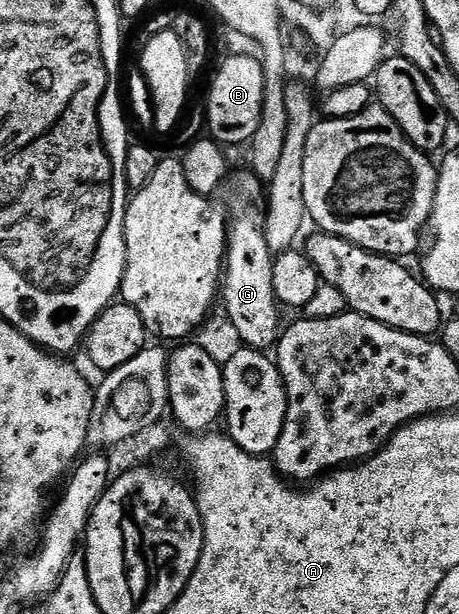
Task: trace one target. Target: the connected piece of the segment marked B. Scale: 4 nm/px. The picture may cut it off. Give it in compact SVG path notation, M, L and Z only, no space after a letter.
M247 53L225 58L207 93L207 129L211 132L208 134L224 147L246 146L261 123L264 103L265 71L262 60Z

